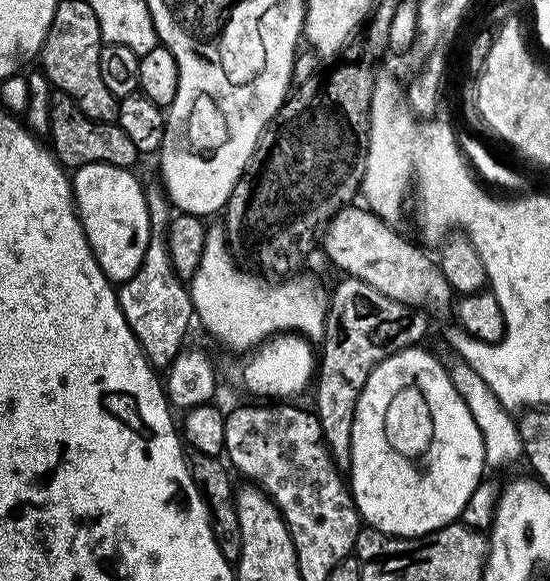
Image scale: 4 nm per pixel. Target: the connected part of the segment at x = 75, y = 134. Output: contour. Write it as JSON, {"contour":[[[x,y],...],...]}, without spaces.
{"contour":[[[58,92],[51,95],[51,132],[49,146],[60,166],[78,168],[94,162],[108,162],[114,166],[134,167],[134,162],[141,158],[139,150],[133,148],[133,140],[125,136],[118,121],[94,122],[81,108],[77,108],[75,99],[68,94]]]}

